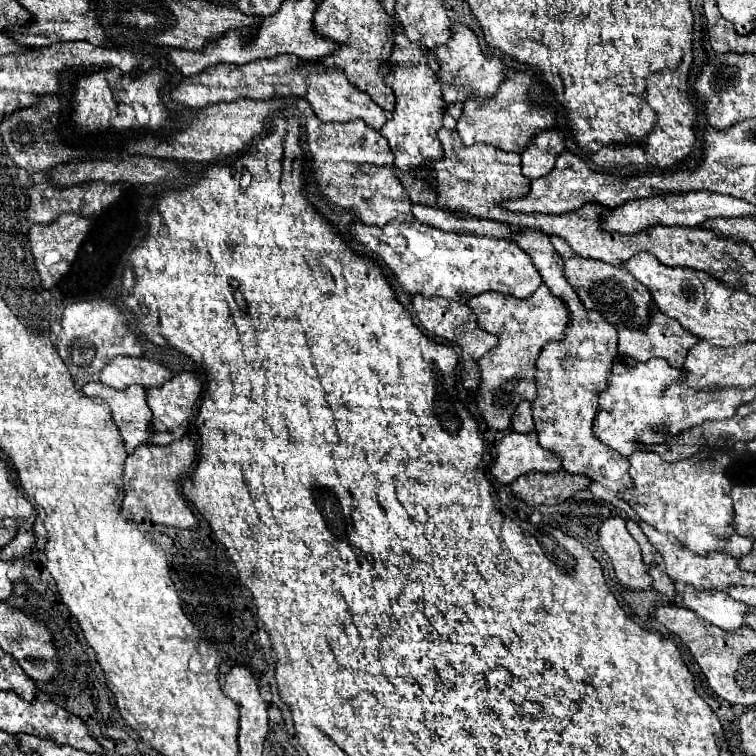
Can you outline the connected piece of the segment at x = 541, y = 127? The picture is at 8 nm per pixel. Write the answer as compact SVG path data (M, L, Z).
M510 70L506 80L500 84L498 94L490 96L488 100L468 98L464 102L464 112L458 118L458 134L466 146L472 144L488 144L500 148L504 152L522 152L528 148L530 140L534 140L540 132L550 130L556 126L556 110L552 106L540 106L530 100L530 88L534 86L536 76L534 72L518 72Z

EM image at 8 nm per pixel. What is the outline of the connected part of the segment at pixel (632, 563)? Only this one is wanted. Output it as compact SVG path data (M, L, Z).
M608 518L602 522L598 530L598 540L604 552L610 556L614 572L618 580L628 588L648 588L650 574L640 556L640 548L636 540L626 530L624 518Z

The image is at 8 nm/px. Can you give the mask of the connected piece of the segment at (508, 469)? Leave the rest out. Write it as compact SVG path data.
M510 432L498 444L498 456L490 468L492 476L502 484L512 484L528 472L558 472L560 456L540 448L536 432Z

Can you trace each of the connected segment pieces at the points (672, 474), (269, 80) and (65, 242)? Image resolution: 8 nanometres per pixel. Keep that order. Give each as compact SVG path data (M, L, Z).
M704 450L692 458L670 464L662 462L660 456L652 452L636 452L630 456L630 476L634 480L634 490L622 492L622 498L630 502L630 506L646 524L660 532L674 534L688 550L696 554L724 552L740 558L752 550L754 540L740 536L736 528L732 528L732 482L724 474L730 462L730 454L716 450Z
M276 56L276 58L264 58L264 60L254 60L248 64L216 64L206 68L202 74L184 78L184 82L172 90L172 98L176 102L182 102L186 106L194 106L194 108L204 108L208 104L220 104L220 102L232 102L232 100L240 100L240 98L248 98L248 100L270 100L270 98L286 98L286 96L300 96L304 100L310 102L310 106L314 108L316 116L322 122L348 122L348 120L366 120L366 124L370 128L380 130L386 122L386 112L366 94L360 92L360 88L356 88L354 84L348 82L344 70L340 68L324 68L320 60L296 60L294 56Z
M62 214L52 224L30 228L30 234L28 234L30 248L32 248L32 254L34 254L34 264L36 264L36 270L40 274L44 290L50 290L52 284L56 284L56 280L60 280L60 276L64 276L64 272L70 270L72 262L76 260L76 254L78 254L80 246L86 242L90 222L92 220L76 216L76 214Z

